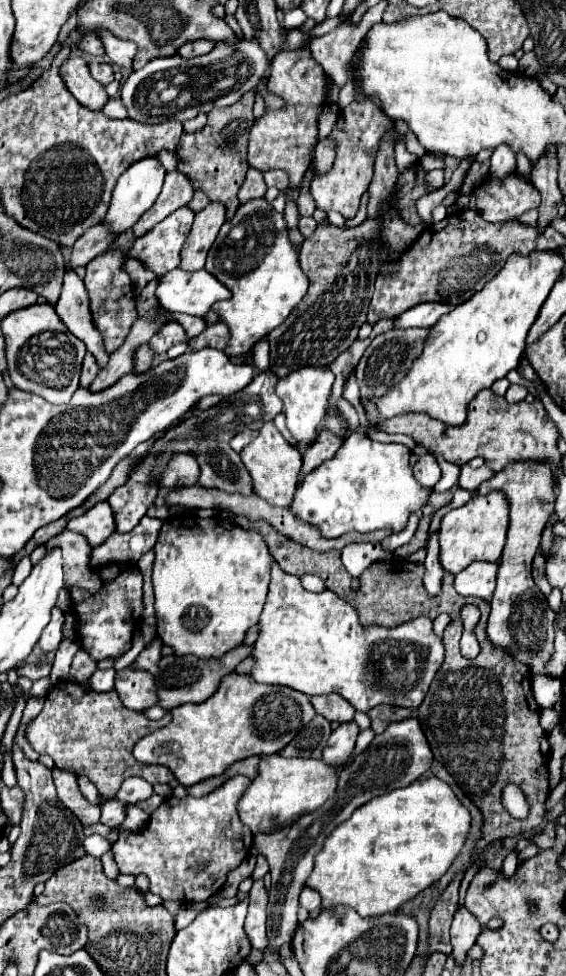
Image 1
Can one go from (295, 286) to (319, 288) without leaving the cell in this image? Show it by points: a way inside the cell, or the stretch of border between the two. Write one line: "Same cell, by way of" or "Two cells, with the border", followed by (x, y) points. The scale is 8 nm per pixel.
Two cells, with the border (264, 341), (265, 336), (268, 336), (270, 331), (286, 322), (294, 307), (297, 307), (302, 297), (306, 296), (309, 281), (300, 267), (299, 250)

